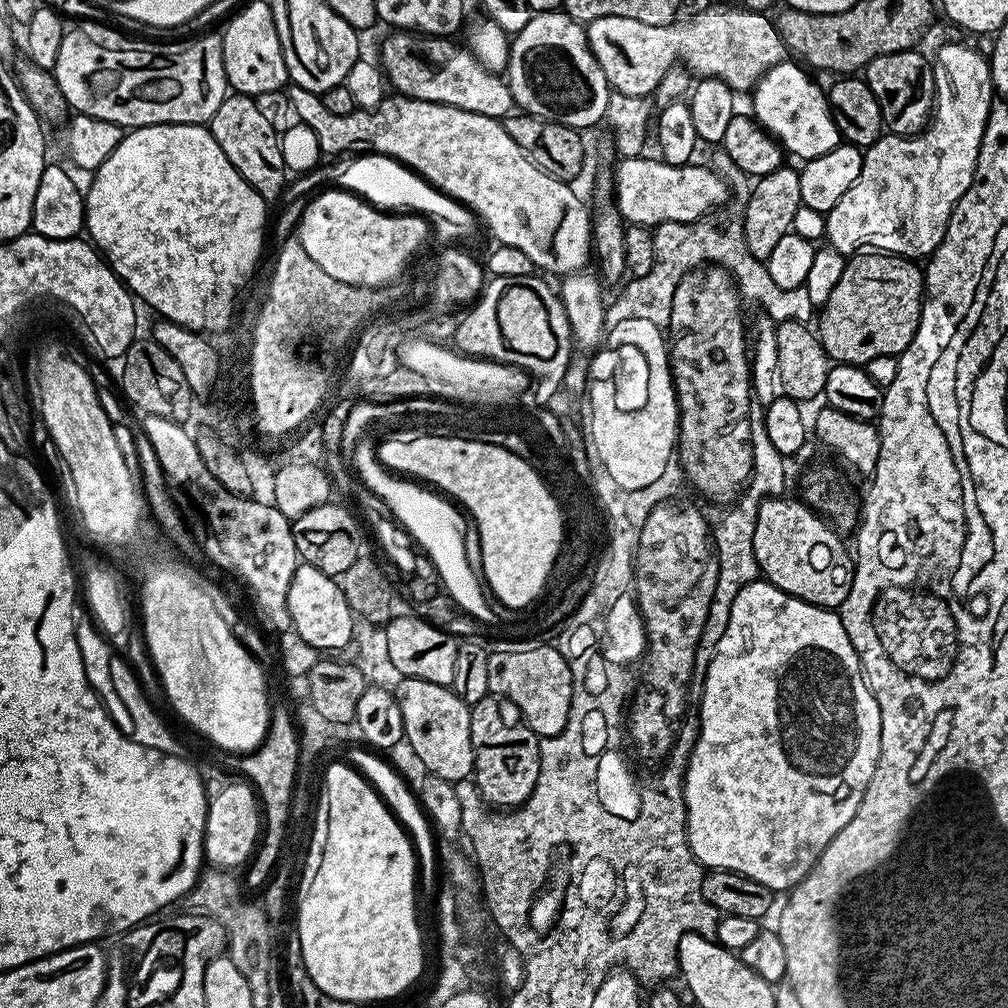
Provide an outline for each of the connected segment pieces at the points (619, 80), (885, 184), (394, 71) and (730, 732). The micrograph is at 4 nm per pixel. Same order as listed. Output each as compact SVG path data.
M737 6L737 8L704 8L697 16L689 18L685 24L681 22L673 22L671 24L663 24L662 26L650 26L647 22L634 22L634 18L618 18L617 16L607 16L606 18L594 18L587 21L586 33L588 36L588 46L592 51L592 54L598 66L602 66L602 74L606 74L608 79L608 87L613 92L621 92L626 95L645 96L651 97L656 91L658 82L662 78L662 74L666 74L666 70L670 70L674 62L679 62L688 69L689 73L696 78L715 78L721 80L727 88L731 88L733 93L741 94L740 92L747 93L749 89L755 85L756 81L764 75L765 72L770 71L775 64L783 64L786 60L786 49L782 38L776 32L775 23L763 12L752 12L748 8L743 6Z
M944 44L934 55L932 73L936 83L936 103L932 105L928 127L917 136L885 134L878 142L863 149L862 170L854 186L838 198L838 206L831 208L824 217L827 247L845 258L861 250L902 250L909 258L931 257L944 241L954 206L976 179L978 154L994 99L993 65L989 57L987 60L978 49L968 44Z
M393 31L380 48L382 71L387 83L397 93L411 100L425 100L435 104L454 106L458 110L470 110L470 114L482 114L495 120L509 115L514 105L503 75L491 72L476 61L467 47L460 48L455 39L447 36L422 36L418 32Z
M766 579L751 580L742 586L742 590L738 590L738 598L734 598L734 606L730 606L726 630L721 636L715 637L714 643L716 649L706 670L704 689L700 695L700 734L688 752L688 766L684 769L688 845L692 856L705 869L737 872L746 878L754 878L754 882L762 882L762 886L774 894L784 894L806 878L808 871L820 861L822 850L826 850L838 830L842 830L846 822L854 818L854 810L858 810L866 794L866 786L870 786L870 778L874 778L880 753L882 714L874 694L868 689L864 669L860 667L860 654L854 650L850 634L846 634L846 626L842 626L839 611L802 602L778 590L778 586Z

